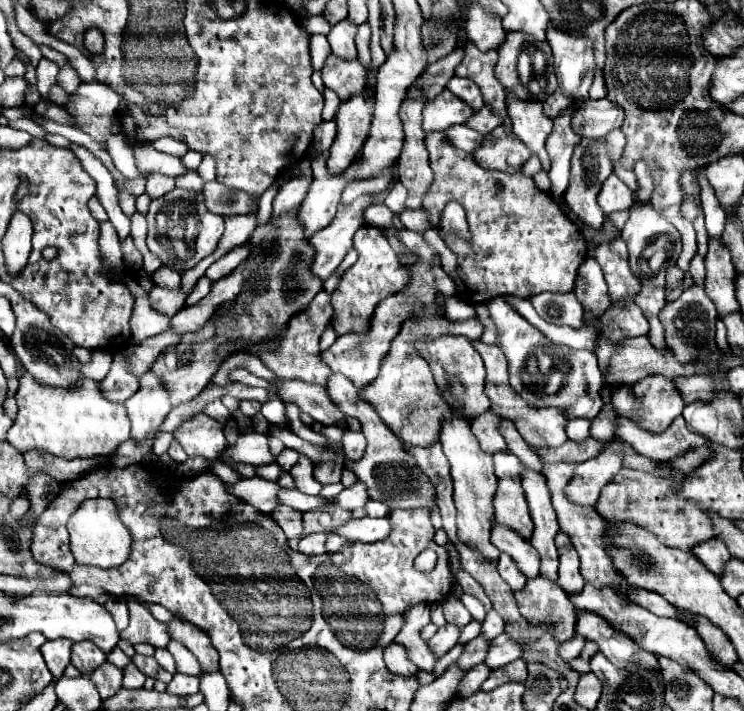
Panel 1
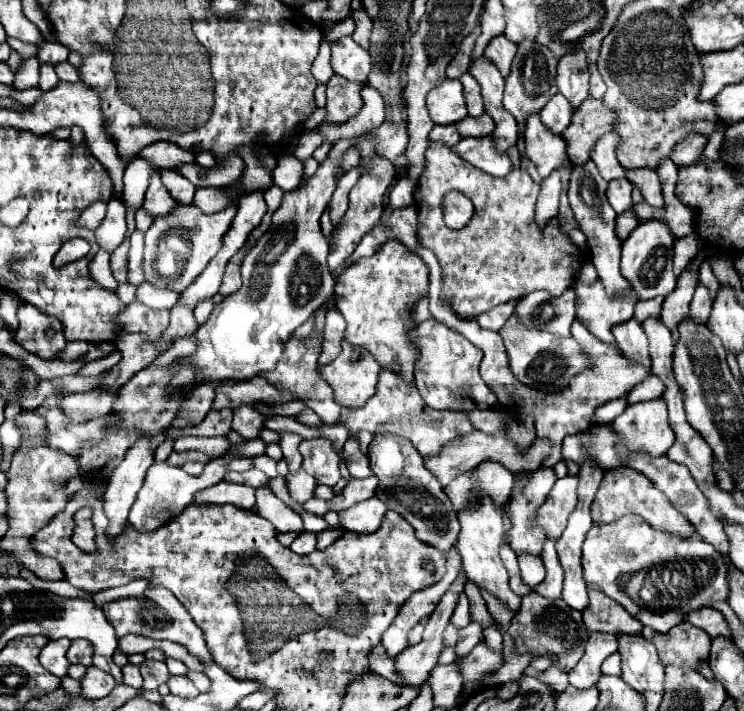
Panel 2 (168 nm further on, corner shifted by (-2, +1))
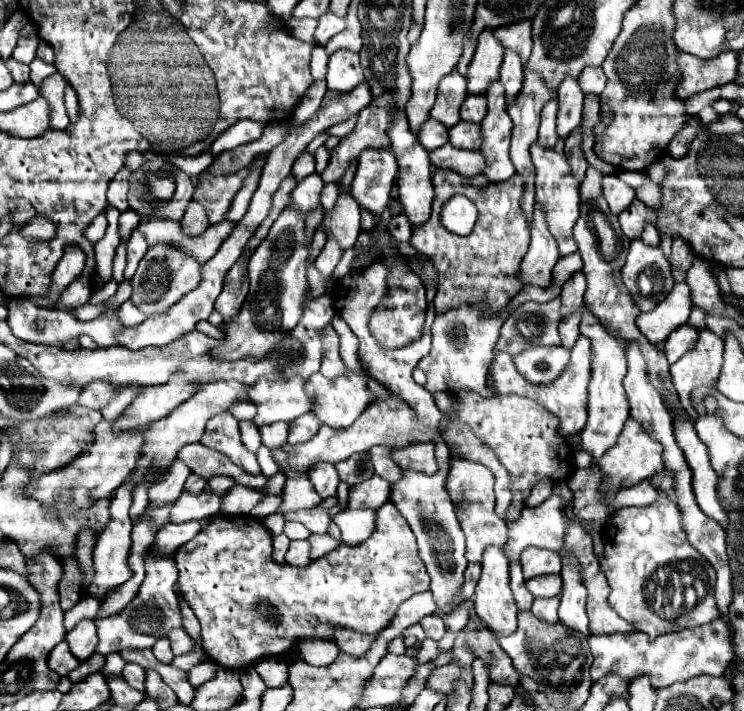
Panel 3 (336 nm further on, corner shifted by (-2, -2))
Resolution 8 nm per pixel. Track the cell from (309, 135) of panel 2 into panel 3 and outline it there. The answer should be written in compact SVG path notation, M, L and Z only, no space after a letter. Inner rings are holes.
M350 116L348 120L344 120L342 124L336 124L334 128L330 128L328 130L328 134L330 136L338 136L338 138L344 138L344 136L348 136L350 134L350 130L354 128L354 124L356 124L356 120L358 120L358 116Z

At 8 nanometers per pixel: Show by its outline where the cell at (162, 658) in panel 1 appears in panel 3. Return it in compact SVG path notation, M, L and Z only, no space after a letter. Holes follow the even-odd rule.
M208 660L208 662L202 662L202 664L194 666L194 668L188 672L188 676L190 676L190 682L192 682L194 686L200 686L202 682L212 680L212 676L214 676L216 672L218 672L218 664L214 664L212 660Z

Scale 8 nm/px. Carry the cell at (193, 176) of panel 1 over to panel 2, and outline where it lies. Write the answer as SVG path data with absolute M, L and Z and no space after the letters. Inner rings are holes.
M166 171L166 173L162 173L162 183L166 185L166 189L170 191L170 195L178 203L192 203L196 187L190 185L190 181L184 179L182 175L178 175L174 171Z

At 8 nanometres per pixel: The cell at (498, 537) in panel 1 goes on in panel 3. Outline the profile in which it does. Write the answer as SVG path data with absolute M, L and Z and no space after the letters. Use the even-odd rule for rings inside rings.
M538 576L526 582L534 598L552 598L562 592L562 576Z

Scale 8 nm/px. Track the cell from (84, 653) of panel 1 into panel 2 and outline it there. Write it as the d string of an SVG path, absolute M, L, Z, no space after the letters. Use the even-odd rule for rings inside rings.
M74 639L68 649L68 661L80 663L84 667L92 665L92 655L94 655L94 649L92 649L90 641L86 641L86 639Z

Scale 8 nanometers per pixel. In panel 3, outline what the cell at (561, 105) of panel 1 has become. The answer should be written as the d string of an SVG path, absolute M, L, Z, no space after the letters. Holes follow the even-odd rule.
M550 100L542 108L540 138L538 138L538 144L542 148L554 148L558 144L558 136L556 136L556 112L558 112L558 102L556 100Z

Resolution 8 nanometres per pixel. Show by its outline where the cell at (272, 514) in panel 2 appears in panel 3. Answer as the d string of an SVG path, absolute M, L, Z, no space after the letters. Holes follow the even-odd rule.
M286 522L284 526L284 534L290 538L290 540L306 540L310 536L308 528L300 522Z

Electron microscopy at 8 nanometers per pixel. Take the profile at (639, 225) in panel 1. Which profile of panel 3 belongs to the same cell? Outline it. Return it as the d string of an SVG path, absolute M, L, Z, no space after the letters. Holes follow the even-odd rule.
M642 240L630 242L630 252L628 252L626 264L622 268L622 280L642 312L654 310L670 294L670 288L674 288L674 280L670 274L670 262L664 258L660 248L648 246Z

